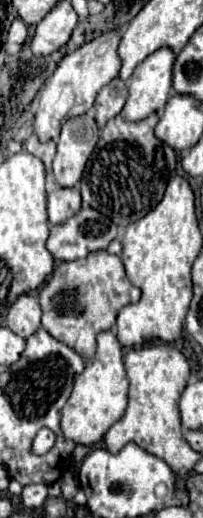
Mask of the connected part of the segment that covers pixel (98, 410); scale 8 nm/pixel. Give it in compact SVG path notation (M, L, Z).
M112 330L100 332L94 360L76 378L74 390L62 408L62 432L76 444L94 446L108 432L108 428L122 418L128 404L128 378L122 364L122 346Z

